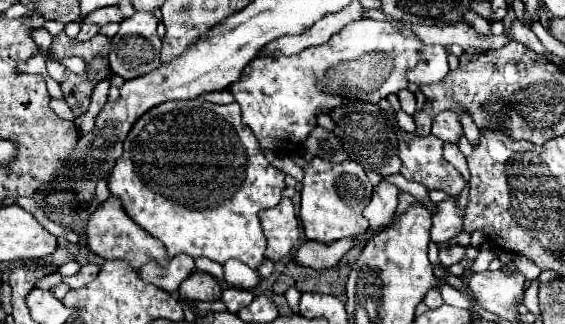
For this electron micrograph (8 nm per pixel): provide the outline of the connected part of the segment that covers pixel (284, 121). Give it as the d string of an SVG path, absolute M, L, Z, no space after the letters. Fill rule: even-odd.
M357 20L345 26L329 42L305 48L295 56L273 54L255 58L245 66L239 82L229 86L235 102L241 106L243 122L253 130L259 144L273 152L297 152L297 146L315 126L315 116L327 112L339 100L325 98L325 92L343 98L379 102L389 94L407 88L407 74L421 58L423 42L413 30L395 30L389 20ZM279 142L291 144L291 150L281 150Z

